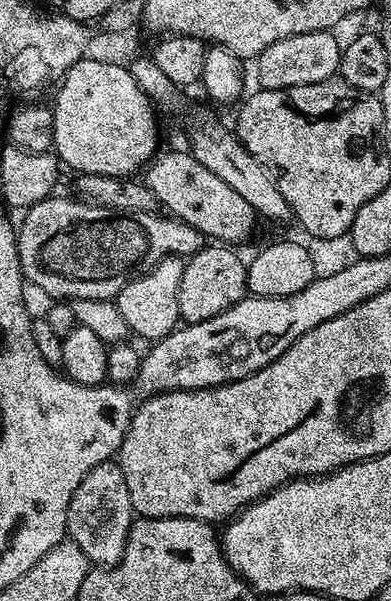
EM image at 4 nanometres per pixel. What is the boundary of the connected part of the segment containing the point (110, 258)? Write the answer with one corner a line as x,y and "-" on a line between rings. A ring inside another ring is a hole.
51,196
40,200
21,215
22,226
17,227
18,262
22,266
22,277
27,283
39,286
54,300
117,299
133,278
148,273
160,260
171,256
185,259
204,245
204,235
187,222
158,212
136,212
135,210
109,210
106,206
93,206
77,197
58,198

